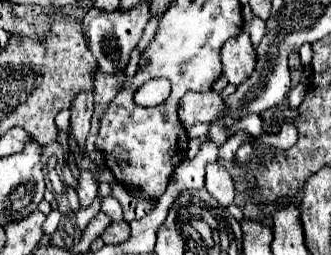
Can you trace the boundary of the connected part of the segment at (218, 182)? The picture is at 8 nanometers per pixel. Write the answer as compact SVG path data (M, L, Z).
M207 164L205 172L205 188L209 194L223 206L229 206L233 202L233 180L229 172L219 164Z

